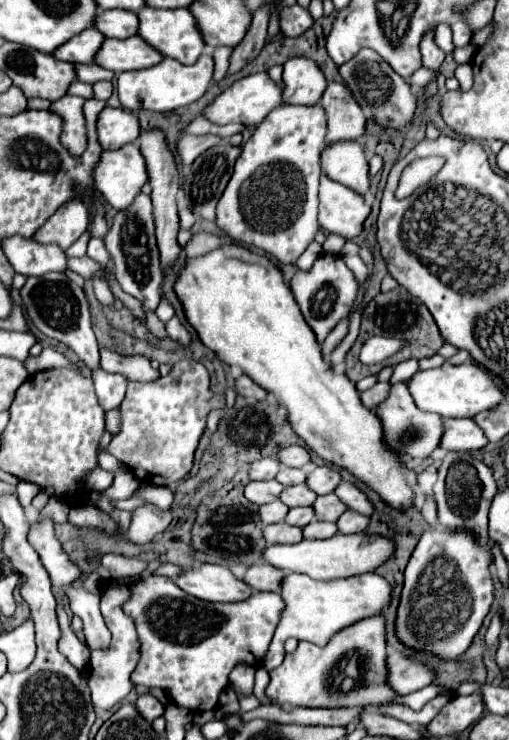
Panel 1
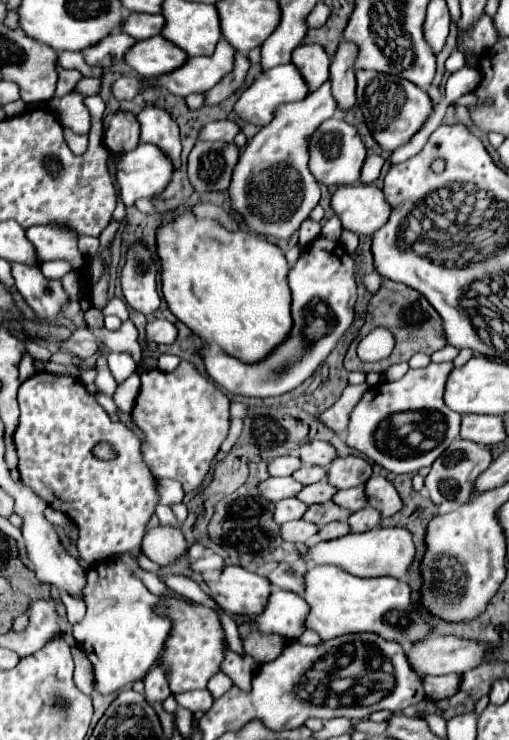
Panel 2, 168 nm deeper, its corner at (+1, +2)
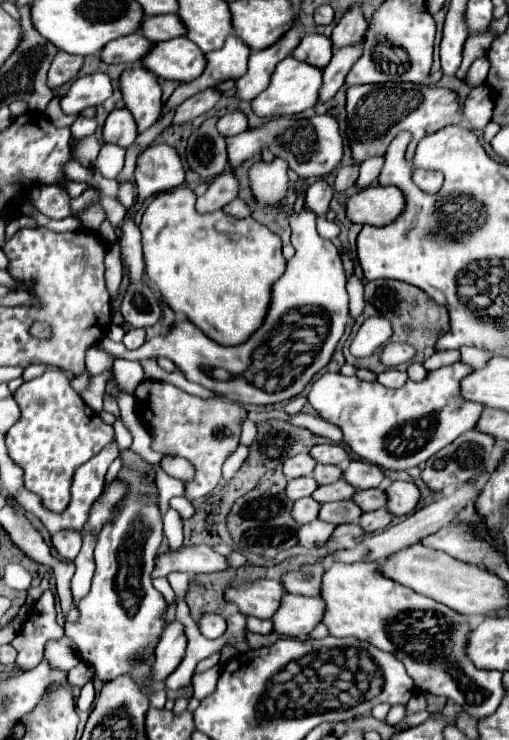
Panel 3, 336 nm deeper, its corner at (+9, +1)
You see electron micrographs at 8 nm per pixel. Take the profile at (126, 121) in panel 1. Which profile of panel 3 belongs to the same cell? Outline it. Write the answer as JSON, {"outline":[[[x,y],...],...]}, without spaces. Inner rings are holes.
{"outline":[[[115,109],[109,113],[105,127],[103,127],[103,139],[105,143],[113,143],[119,147],[129,147],[137,137],[137,123],[127,109]]]}

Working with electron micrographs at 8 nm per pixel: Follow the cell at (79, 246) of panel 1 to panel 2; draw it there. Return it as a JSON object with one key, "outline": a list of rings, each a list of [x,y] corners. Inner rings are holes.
{"outline":[[[55,260],[55,262],[43,262],[41,264],[41,272],[47,278],[63,278],[67,272],[71,272],[71,264],[63,262],[63,260]]]}

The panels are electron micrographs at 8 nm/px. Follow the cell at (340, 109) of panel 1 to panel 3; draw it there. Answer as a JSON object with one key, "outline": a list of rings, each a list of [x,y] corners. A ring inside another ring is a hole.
{"outline":[[[353,5],[349,7],[349,11],[341,17],[337,27],[333,29],[333,35],[331,35],[333,47],[339,49],[345,45],[357,43],[365,35],[365,31],[367,31],[367,21],[365,21],[363,9],[359,5]]]}

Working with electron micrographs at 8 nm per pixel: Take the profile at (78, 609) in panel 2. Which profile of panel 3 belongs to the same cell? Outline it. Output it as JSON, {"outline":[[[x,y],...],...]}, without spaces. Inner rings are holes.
{"outline":[[[57,563],[55,565],[55,581],[57,581],[57,595],[61,599],[61,609],[63,615],[71,609],[73,605],[73,595],[71,595],[71,579],[75,573],[73,563]]]}

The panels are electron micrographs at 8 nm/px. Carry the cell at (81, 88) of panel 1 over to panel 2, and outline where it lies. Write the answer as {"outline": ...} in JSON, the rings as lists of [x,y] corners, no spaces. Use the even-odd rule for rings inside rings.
{"outline":[[[59,66],[59,82],[57,82],[57,92],[55,92],[55,96],[61,98],[61,96],[73,92],[81,78],[83,78],[83,74],[79,74],[79,70],[65,70],[65,68]]]}

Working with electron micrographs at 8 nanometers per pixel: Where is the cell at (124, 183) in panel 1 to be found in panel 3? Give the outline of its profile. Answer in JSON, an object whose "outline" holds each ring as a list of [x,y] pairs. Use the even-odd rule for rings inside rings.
{"outline":[[[161,143],[145,149],[137,159],[135,183],[139,203],[151,195],[181,187],[185,183],[185,169],[177,149]]]}

